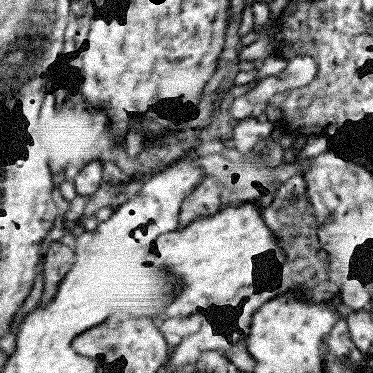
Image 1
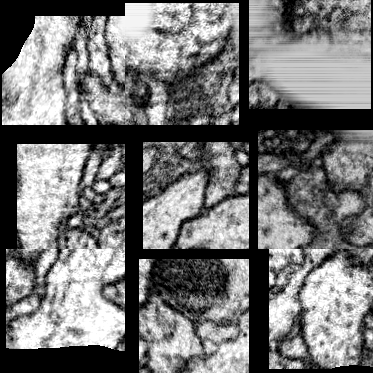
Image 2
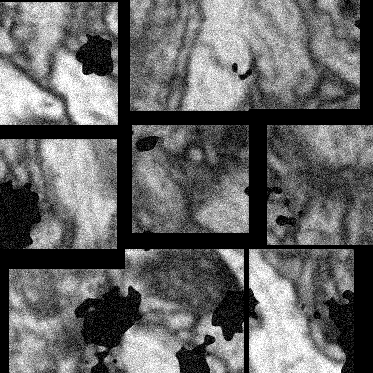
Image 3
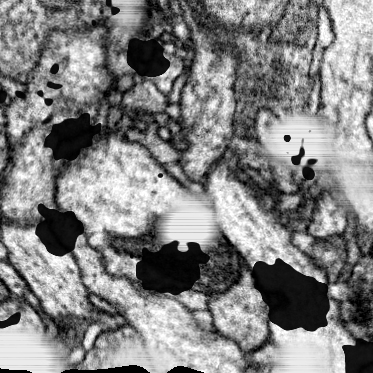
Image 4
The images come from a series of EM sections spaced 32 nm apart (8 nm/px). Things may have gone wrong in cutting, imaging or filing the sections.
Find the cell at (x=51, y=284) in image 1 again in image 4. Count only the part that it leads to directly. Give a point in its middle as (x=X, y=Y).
(x=329, y=216)

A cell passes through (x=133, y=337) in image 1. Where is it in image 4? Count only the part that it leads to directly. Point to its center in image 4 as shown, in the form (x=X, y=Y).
(x=241, y=315)

